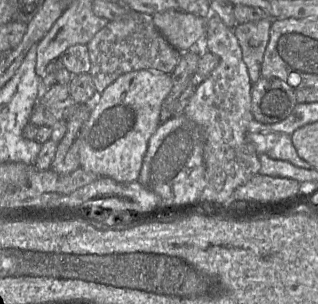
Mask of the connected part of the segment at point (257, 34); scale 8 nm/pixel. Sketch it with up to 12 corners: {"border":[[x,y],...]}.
{"border":[[272,20],[238,24],[233,29],[252,85],[261,66]]}

